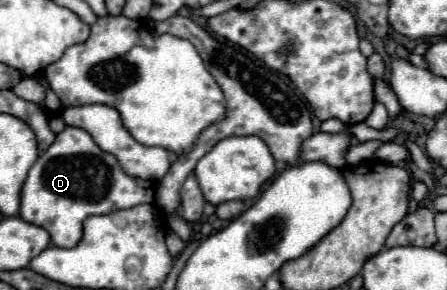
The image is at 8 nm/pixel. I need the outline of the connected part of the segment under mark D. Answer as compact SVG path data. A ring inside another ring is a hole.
M66 127L56 141L40 153L20 193L20 217L50 233L56 247L74 247L82 237L82 221L90 215L106 215L118 209L130 209L140 203L154 201L154 183L128 177L116 157L104 153L92 137L78 127Z

